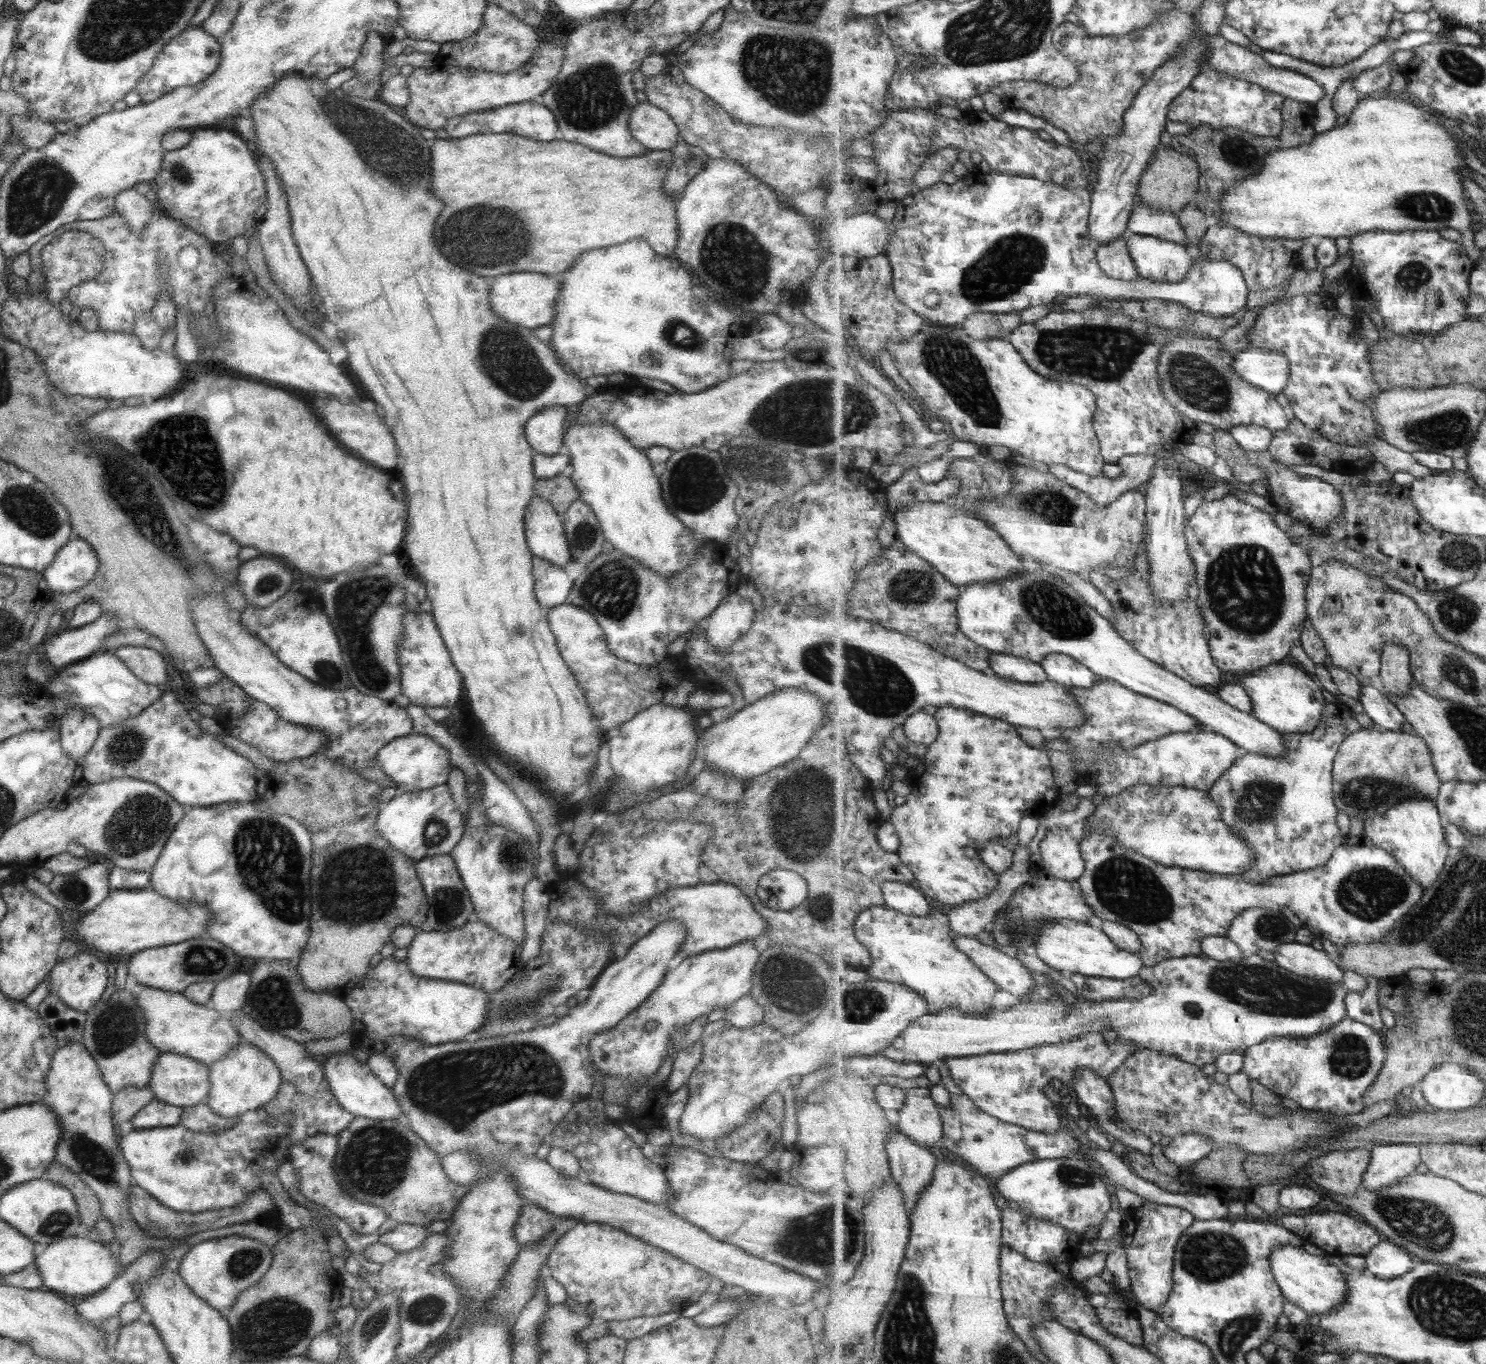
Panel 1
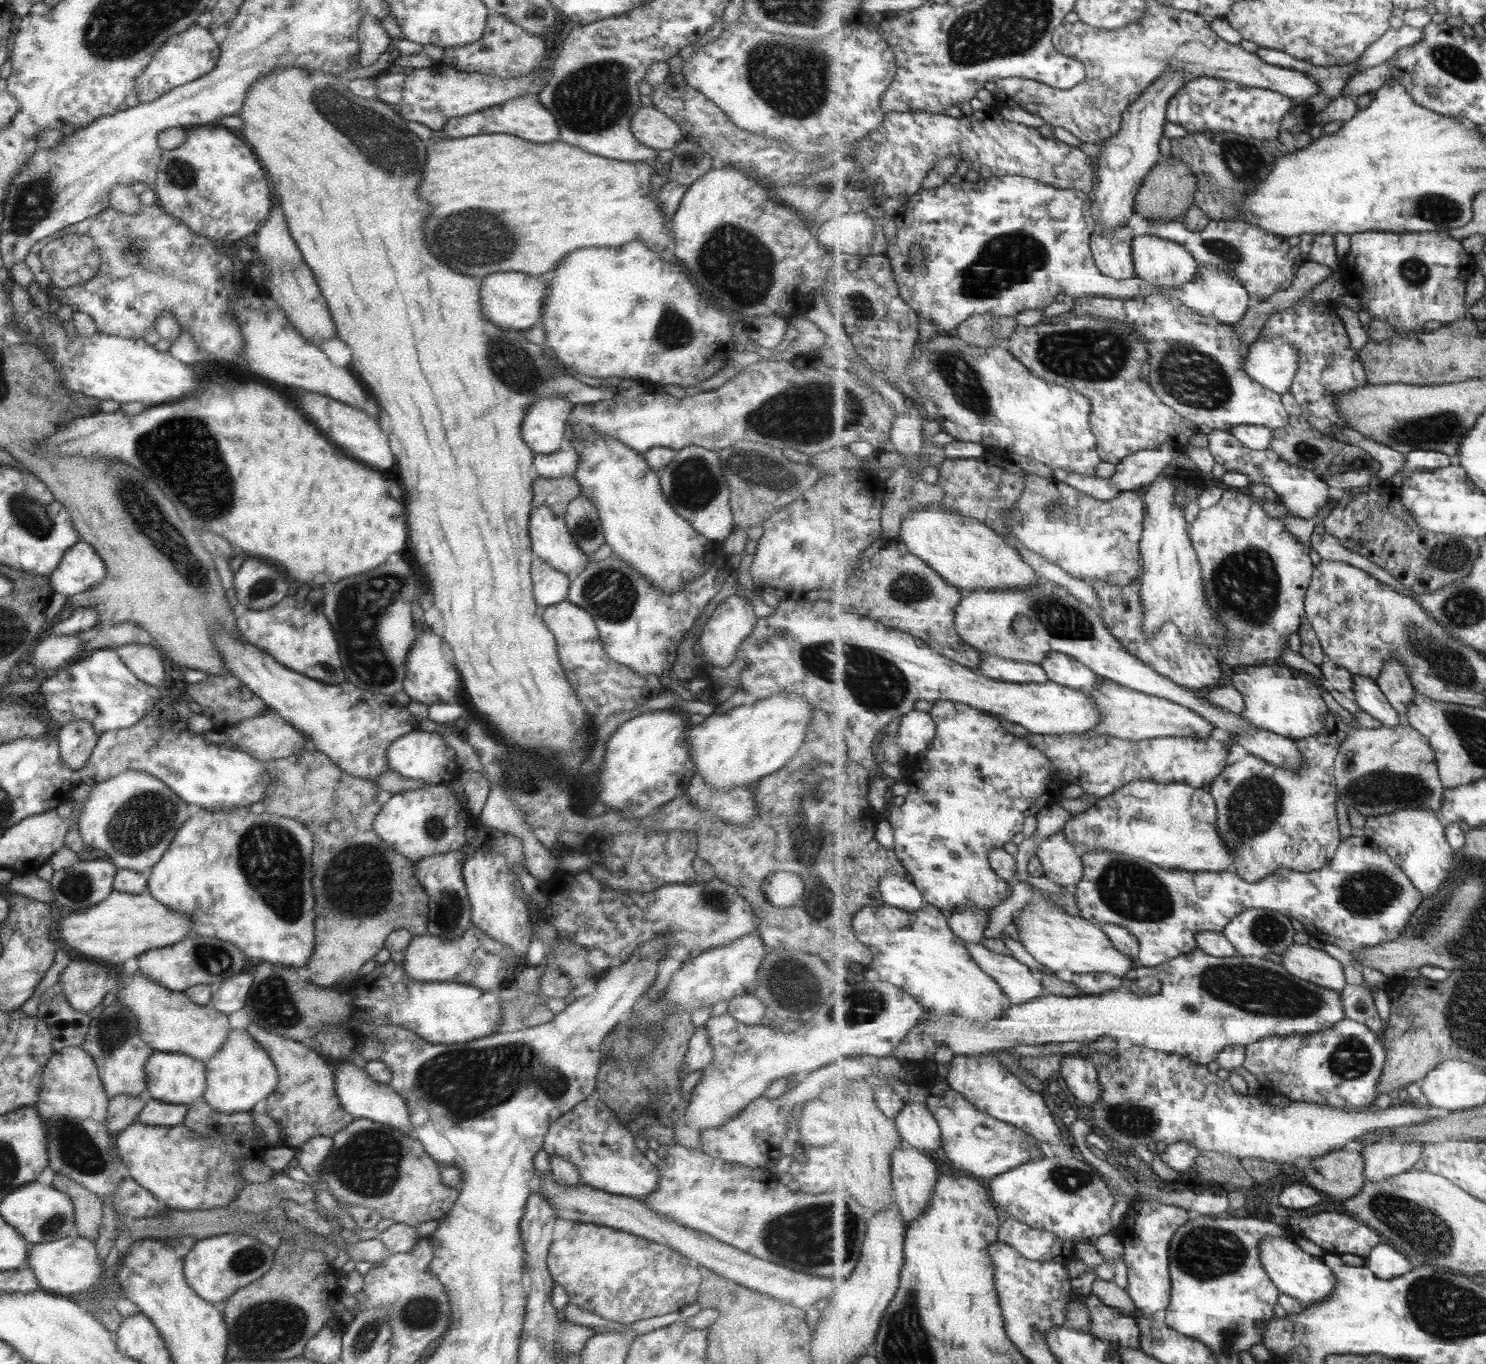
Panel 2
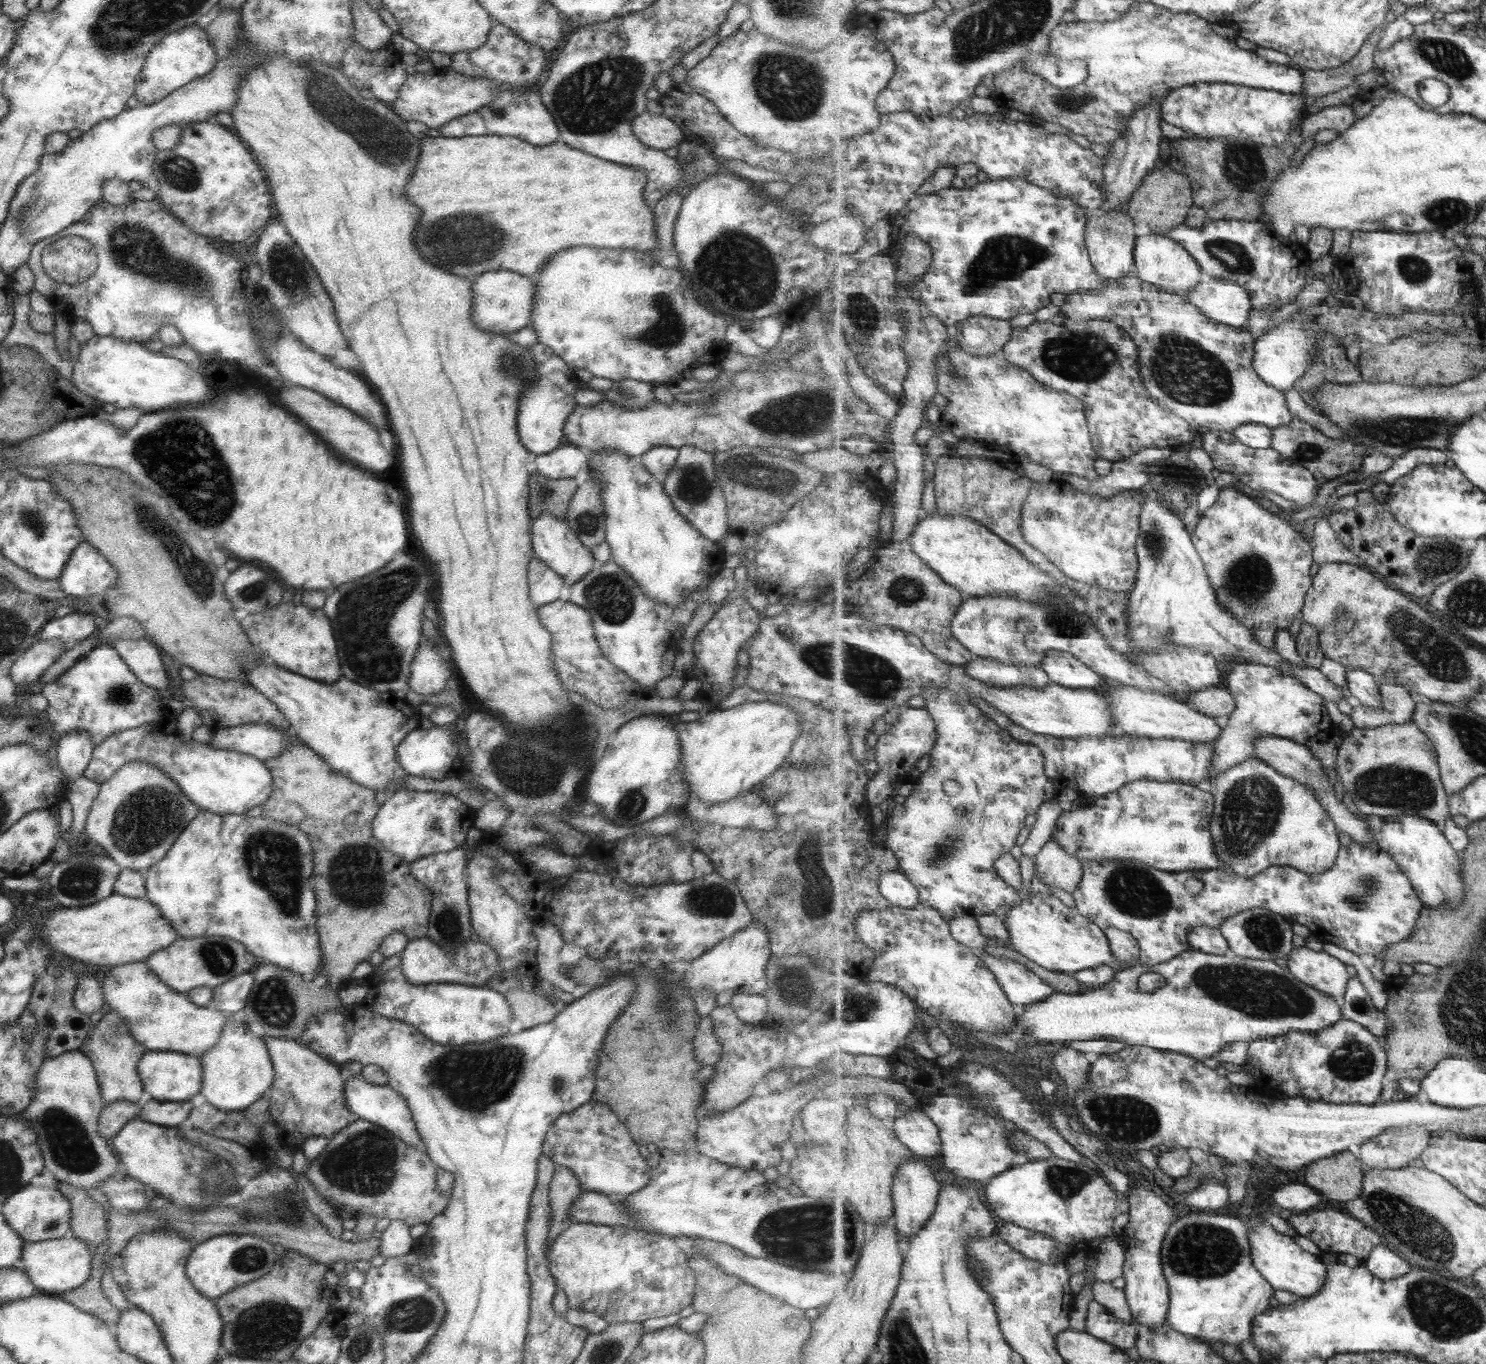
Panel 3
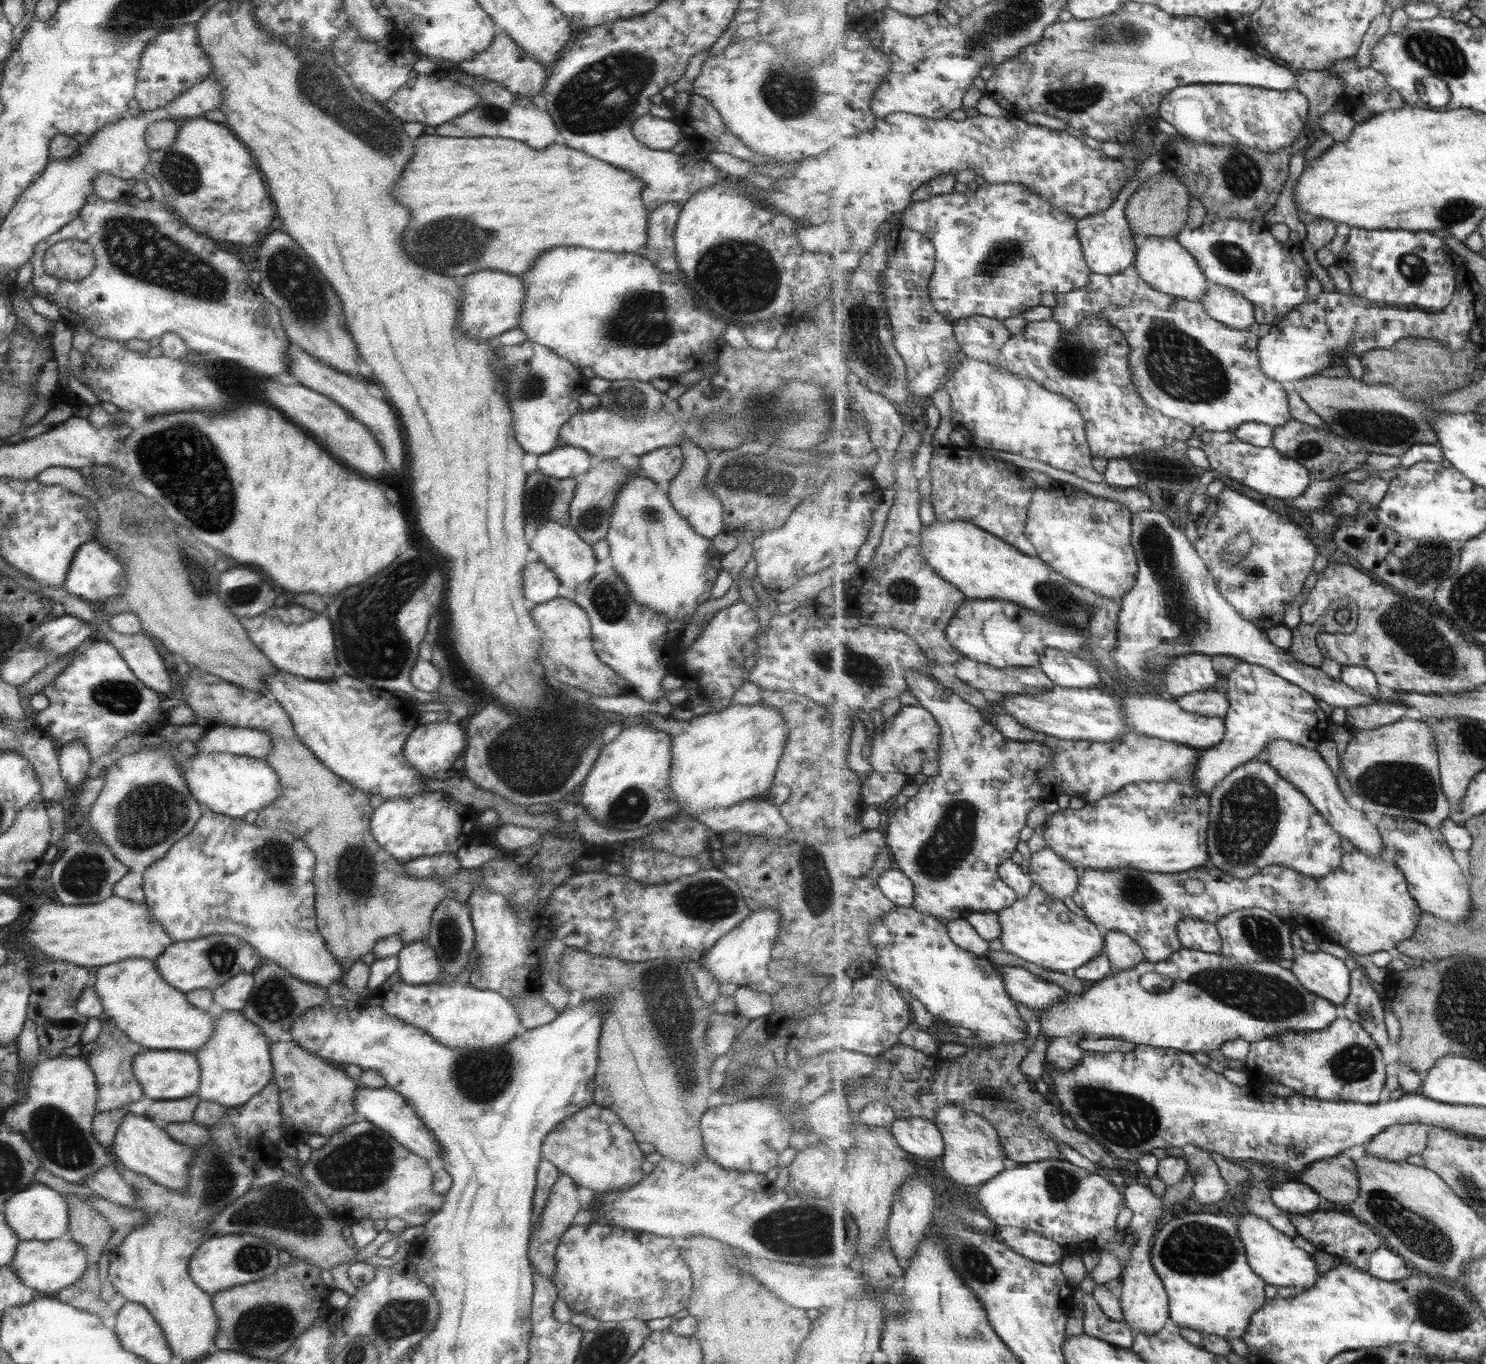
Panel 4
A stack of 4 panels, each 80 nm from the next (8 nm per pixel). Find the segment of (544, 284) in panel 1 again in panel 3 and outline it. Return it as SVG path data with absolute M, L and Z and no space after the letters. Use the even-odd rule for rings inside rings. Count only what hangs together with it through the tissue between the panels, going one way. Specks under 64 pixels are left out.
M509 271L482 272L477 280L471 283L470 319L474 326L483 332L509 334L529 324L533 298L534 281L530 277Z

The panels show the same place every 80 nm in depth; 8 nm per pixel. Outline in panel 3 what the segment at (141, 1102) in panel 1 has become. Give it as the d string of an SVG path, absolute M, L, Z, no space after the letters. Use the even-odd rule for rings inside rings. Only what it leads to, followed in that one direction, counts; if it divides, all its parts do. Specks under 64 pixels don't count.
M124 1100L105 1105L96 1124L98 1134L109 1142L128 1120L137 1116L140 1107L140 1104L129 1103Z

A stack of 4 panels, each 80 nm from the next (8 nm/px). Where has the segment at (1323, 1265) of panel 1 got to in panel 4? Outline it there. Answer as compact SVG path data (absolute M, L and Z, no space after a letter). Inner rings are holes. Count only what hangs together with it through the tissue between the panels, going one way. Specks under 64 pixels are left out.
M1249 1212L1241 1216L1239 1221L1239 1236L1246 1248L1249 1264L1268 1284L1278 1287L1296 1286L1299 1291L1311 1288L1321 1274L1318 1262L1310 1252L1296 1244L1287 1233L1275 1228L1263 1217Z

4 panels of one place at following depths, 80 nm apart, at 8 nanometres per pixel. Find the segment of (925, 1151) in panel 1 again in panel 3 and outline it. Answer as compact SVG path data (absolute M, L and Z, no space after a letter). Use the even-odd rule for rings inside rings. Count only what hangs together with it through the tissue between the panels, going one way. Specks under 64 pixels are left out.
M911 1161L904 1162L894 1180L894 1216L892 1221L896 1224L898 1239L901 1244L909 1245L912 1238L927 1224L927 1221L935 1214L938 1207L939 1182L933 1178L933 1170L927 1164Z

